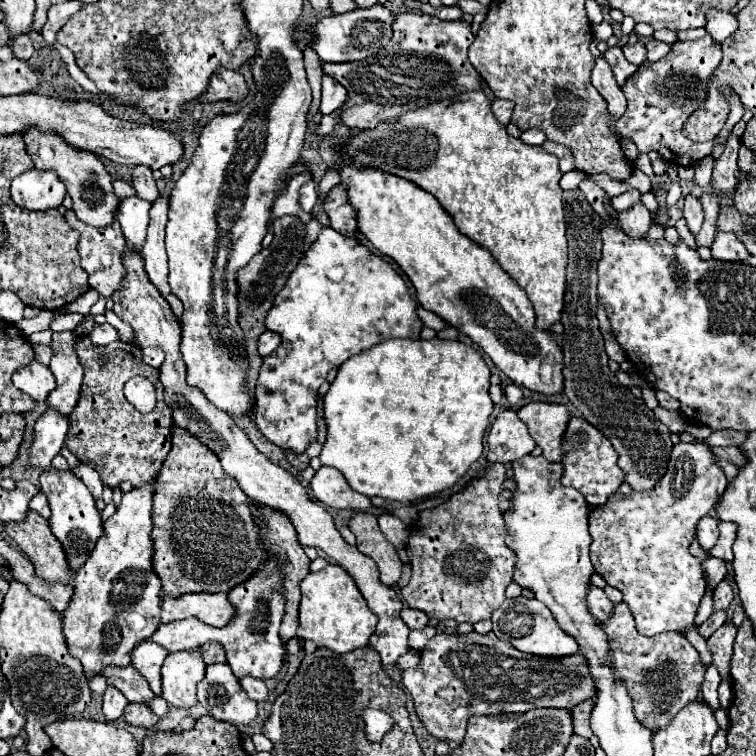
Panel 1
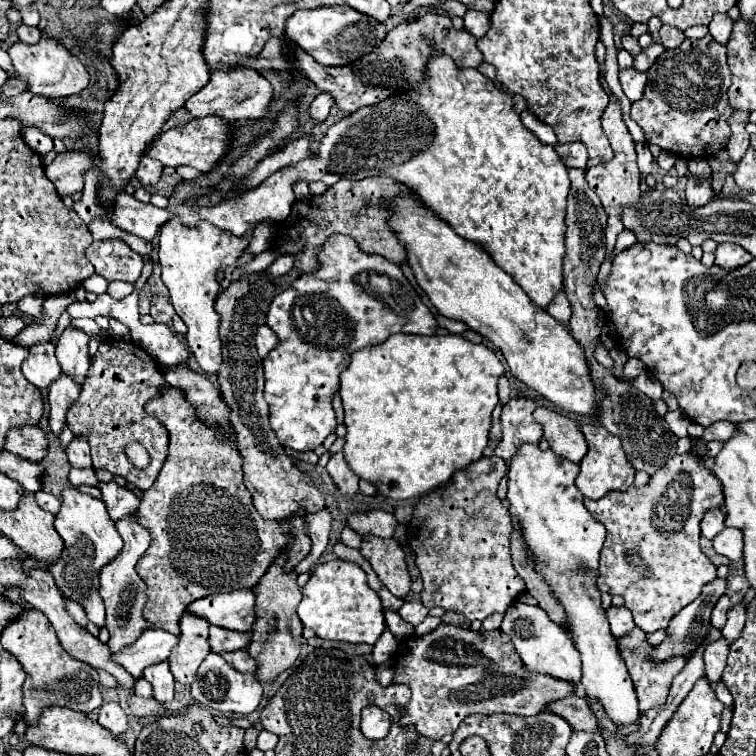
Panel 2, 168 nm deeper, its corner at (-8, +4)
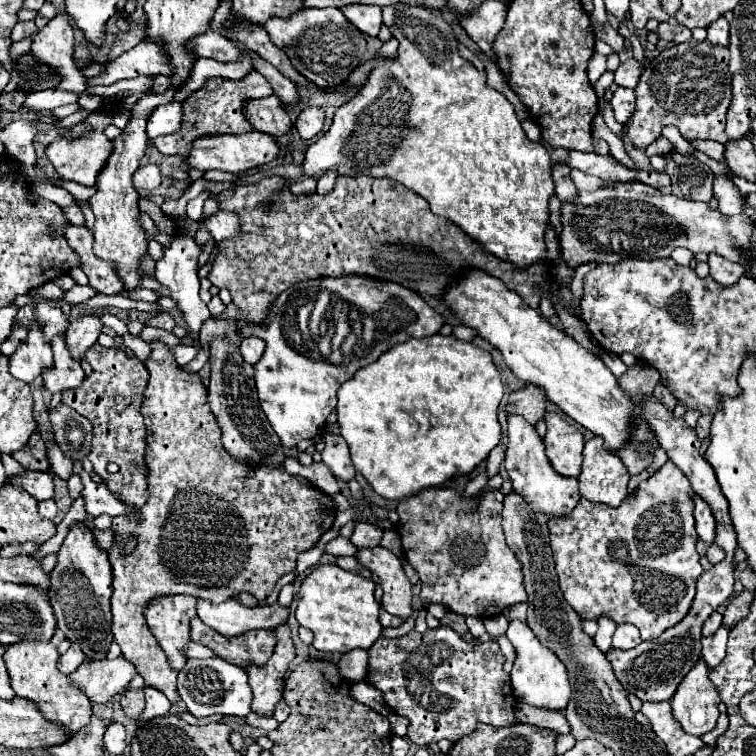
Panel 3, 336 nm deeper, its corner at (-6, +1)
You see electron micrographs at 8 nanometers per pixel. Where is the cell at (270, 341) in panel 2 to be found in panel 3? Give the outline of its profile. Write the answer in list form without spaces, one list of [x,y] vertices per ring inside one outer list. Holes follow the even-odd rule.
[[[244,337],[240,343],[240,353],[250,365],[254,365],[260,359],[262,351],[264,351],[264,343],[258,337]]]

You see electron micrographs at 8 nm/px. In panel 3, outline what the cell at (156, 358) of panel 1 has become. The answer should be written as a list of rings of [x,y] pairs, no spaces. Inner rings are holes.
[[[178,345],[178,347],[174,347],[174,349],[172,349],[172,353],[174,353],[174,357],[176,357],[176,363],[178,363],[178,365],[186,365],[186,363],[190,363],[190,361],[196,357],[198,349],[196,349],[196,347]]]

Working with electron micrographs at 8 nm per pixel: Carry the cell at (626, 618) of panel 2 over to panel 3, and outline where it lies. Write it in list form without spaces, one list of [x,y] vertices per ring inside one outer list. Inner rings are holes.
[[[618,625],[616,631],[614,631],[614,647],[618,649],[634,649],[636,645],[640,645],[642,639],[640,639],[640,633],[634,625]]]

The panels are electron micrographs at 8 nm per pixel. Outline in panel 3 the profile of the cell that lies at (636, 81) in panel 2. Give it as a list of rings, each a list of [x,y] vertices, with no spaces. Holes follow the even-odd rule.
[[[618,87],[618,89],[614,91],[614,95],[612,95],[612,99],[610,99],[610,105],[612,105],[614,117],[616,117],[616,121],[618,121],[620,125],[624,125],[624,123],[632,117],[632,113],[634,113],[634,99],[636,99],[636,95],[634,95],[634,91],[630,91],[630,89]]]

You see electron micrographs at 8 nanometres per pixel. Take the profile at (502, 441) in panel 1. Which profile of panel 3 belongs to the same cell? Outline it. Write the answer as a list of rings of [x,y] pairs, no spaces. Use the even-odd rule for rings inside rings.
[[[526,385],[524,389],[510,393],[506,413],[518,413],[528,423],[536,425],[536,421],[546,413],[546,393],[540,387]]]

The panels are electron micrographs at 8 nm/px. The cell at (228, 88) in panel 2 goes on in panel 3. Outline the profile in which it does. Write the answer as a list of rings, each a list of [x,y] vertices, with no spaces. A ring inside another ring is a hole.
[[[276,95],[250,101],[244,107],[244,115],[246,115],[246,119],[250,119],[250,123],[254,125],[256,131],[268,133],[272,137],[286,135],[292,127],[292,121],[290,121],[286,109],[282,109],[282,103]]]

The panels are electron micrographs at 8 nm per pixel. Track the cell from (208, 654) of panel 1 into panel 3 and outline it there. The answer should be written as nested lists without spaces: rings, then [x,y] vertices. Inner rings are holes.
[[[198,617],[190,621],[190,639],[194,643],[206,645],[218,657],[242,669],[250,665],[262,667],[276,647],[274,631],[246,631],[236,637],[224,637],[222,633],[202,623]]]

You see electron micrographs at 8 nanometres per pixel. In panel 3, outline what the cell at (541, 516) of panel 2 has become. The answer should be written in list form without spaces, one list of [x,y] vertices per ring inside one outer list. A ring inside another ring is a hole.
[[[512,413],[508,415],[508,443],[506,443],[504,465],[506,465],[506,471],[512,479],[514,491],[522,493],[522,497],[530,503],[530,507],[546,513],[548,517],[550,515],[558,515],[558,517],[568,515],[576,507],[576,503],[580,499],[578,479],[558,475],[550,467],[550,461],[544,451],[544,441],[536,433],[534,425],[530,425],[520,415],[512,415]]]

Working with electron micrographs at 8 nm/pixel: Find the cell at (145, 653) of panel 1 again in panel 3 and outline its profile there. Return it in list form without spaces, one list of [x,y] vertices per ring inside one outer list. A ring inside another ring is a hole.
[[[146,687],[144,693],[146,693],[146,707],[144,707],[140,719],[136,719],[136,723],[146,723],[154,717],[160,717],[160,715],[168,713],[170,701],[166,699],[166,695],[162,695],[162,691],[154,691],[152,687]]]

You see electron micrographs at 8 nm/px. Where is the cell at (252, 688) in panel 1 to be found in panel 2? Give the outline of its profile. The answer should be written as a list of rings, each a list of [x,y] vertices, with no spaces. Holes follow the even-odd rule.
[[[234,650],[234,652],[228,652],[228,654],[222,654],[222,658],[224,658],[228,664],[232,664],[238,672],[256,676],[258,662],[250,656],[250,652],[248,652],[248,650]]]

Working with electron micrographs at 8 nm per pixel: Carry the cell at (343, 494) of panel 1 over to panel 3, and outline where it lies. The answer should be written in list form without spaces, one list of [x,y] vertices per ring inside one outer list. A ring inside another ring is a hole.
[[[324,433],[322,441],[326,443],[326,447],[322,451],[322,461],[332,469],[332,473],[340,481],[350,481],[356,471],[354,471],[346,441],[340,435],[334,435],[334,433]]]

